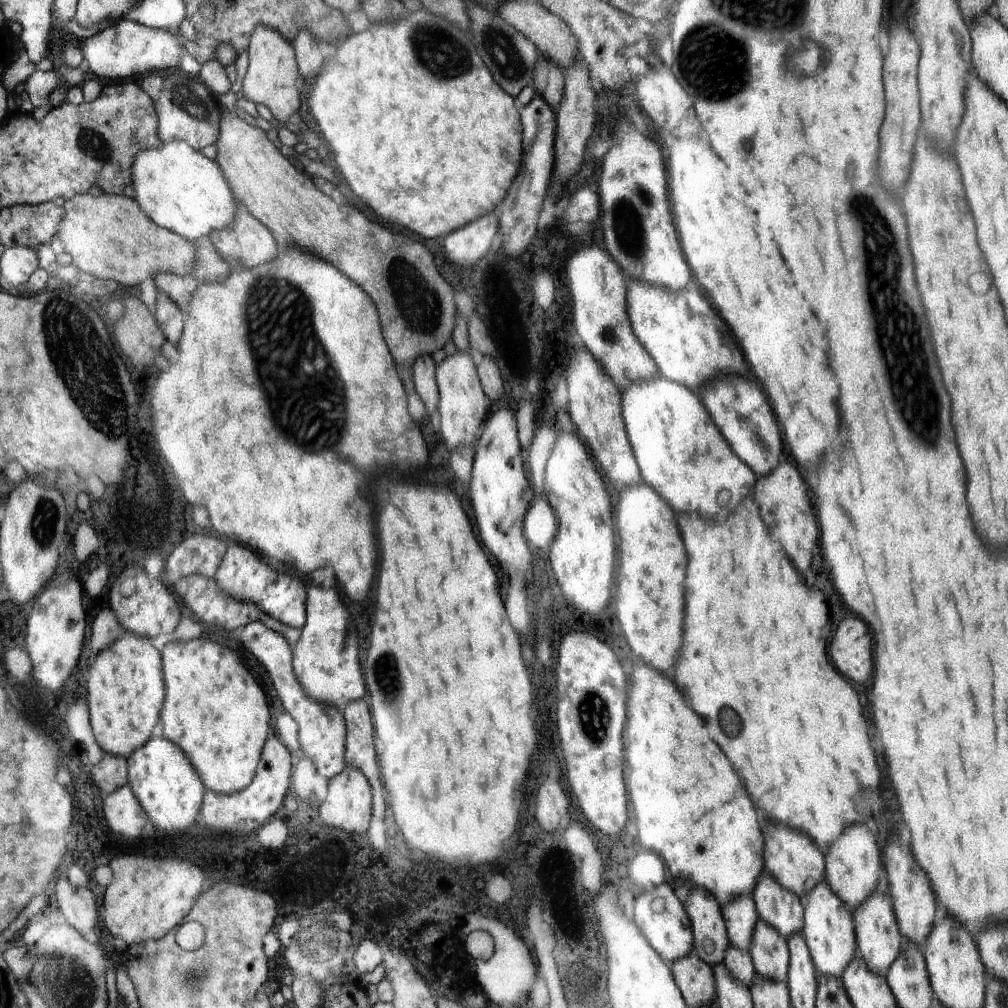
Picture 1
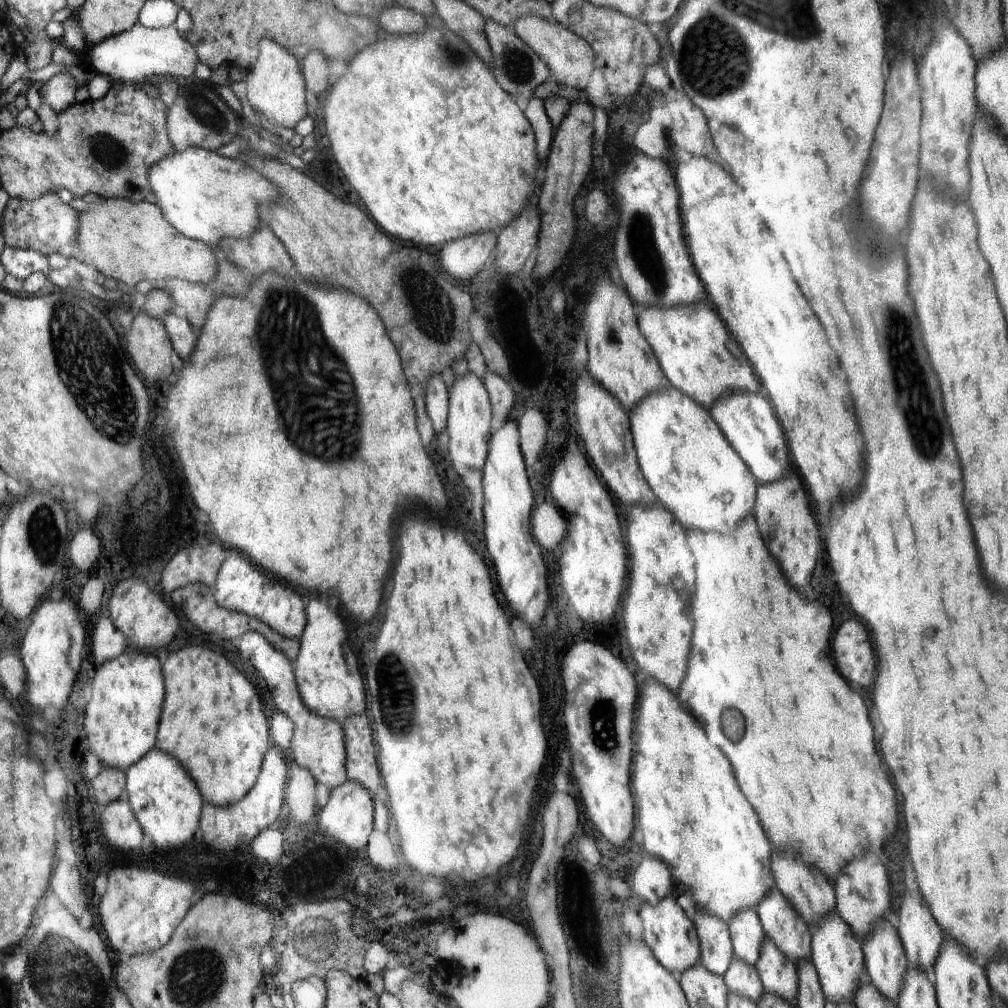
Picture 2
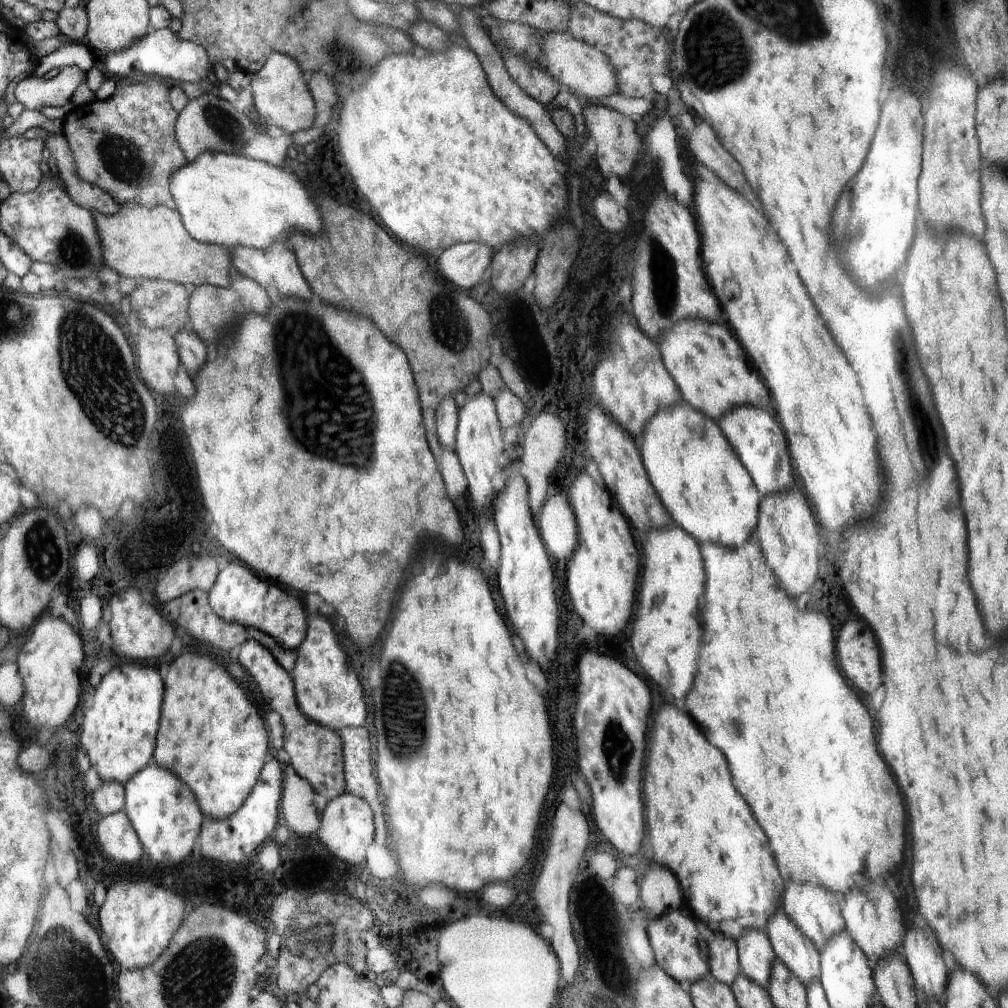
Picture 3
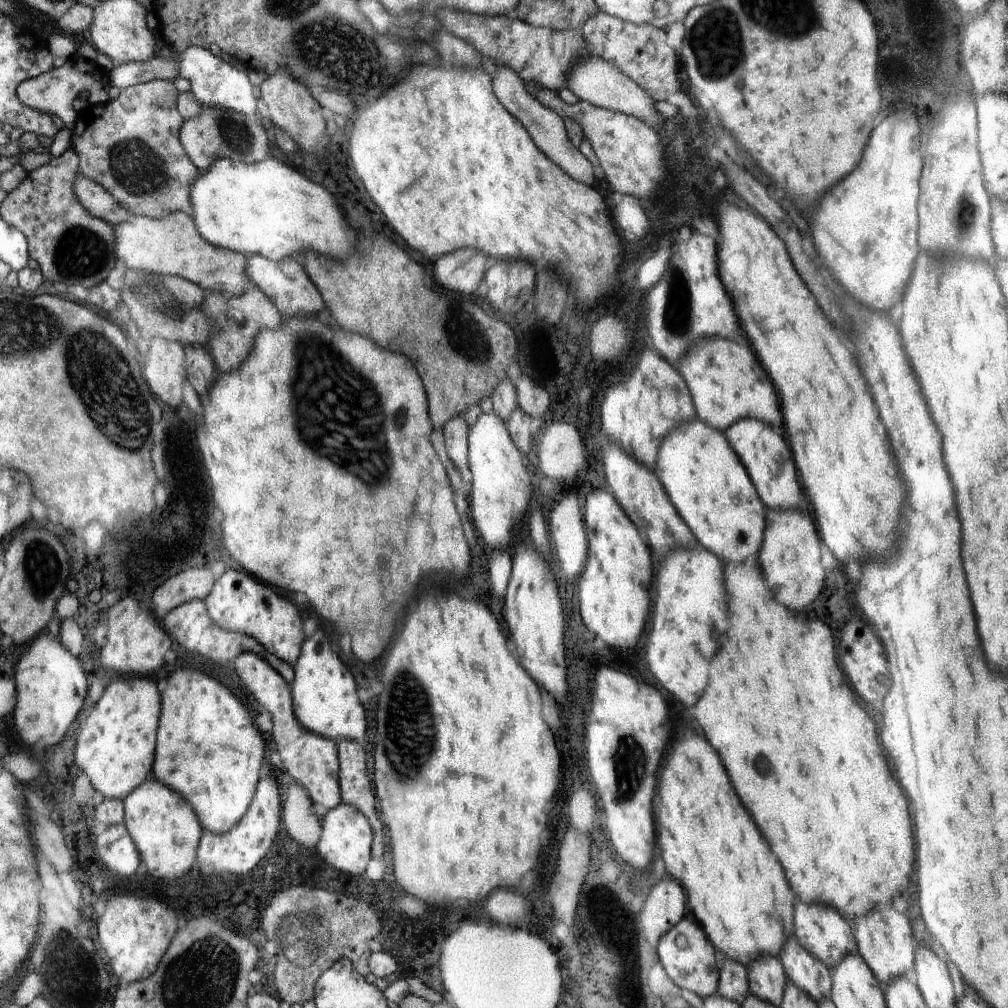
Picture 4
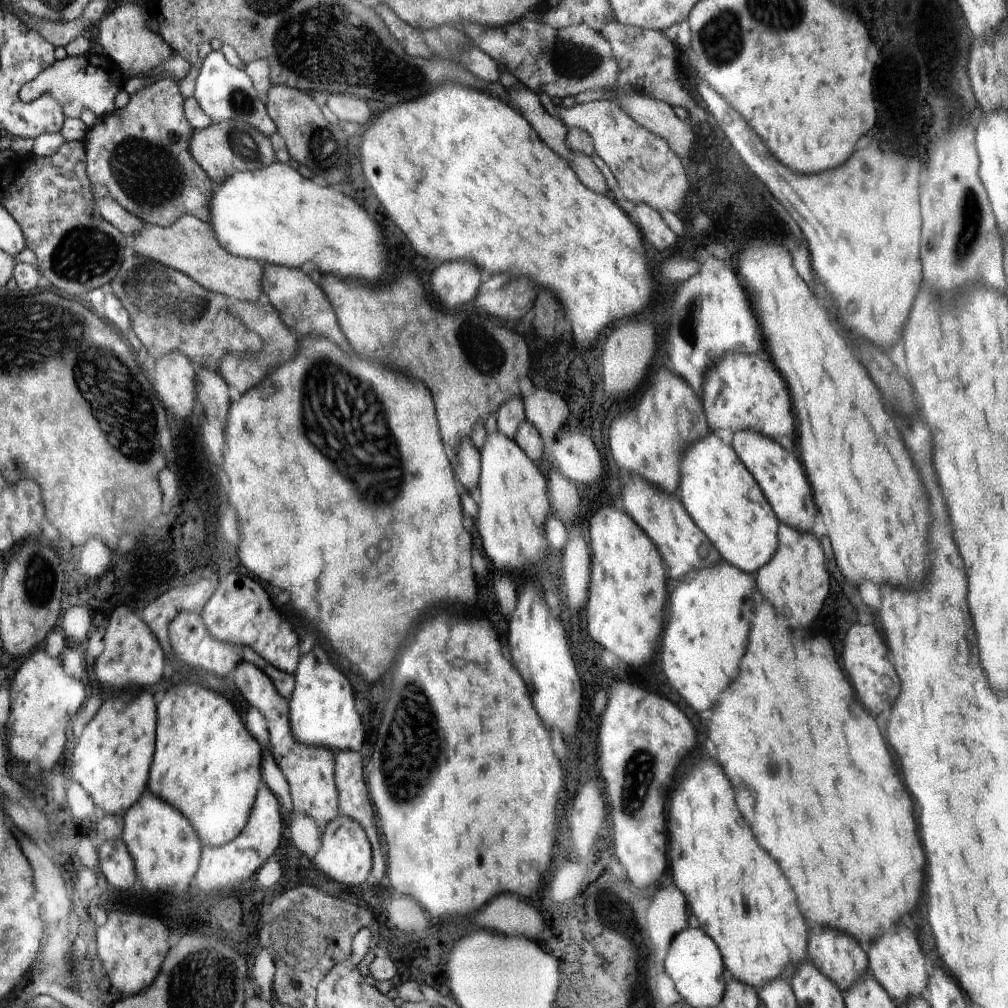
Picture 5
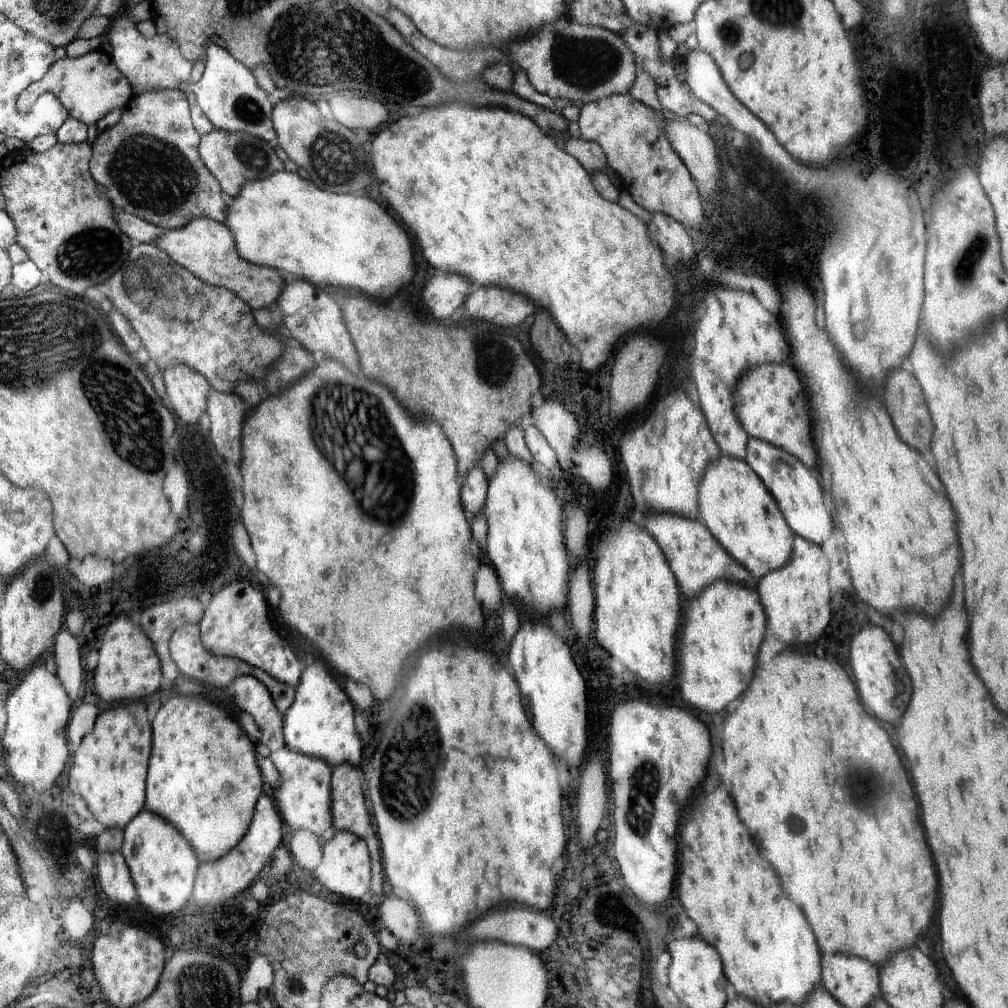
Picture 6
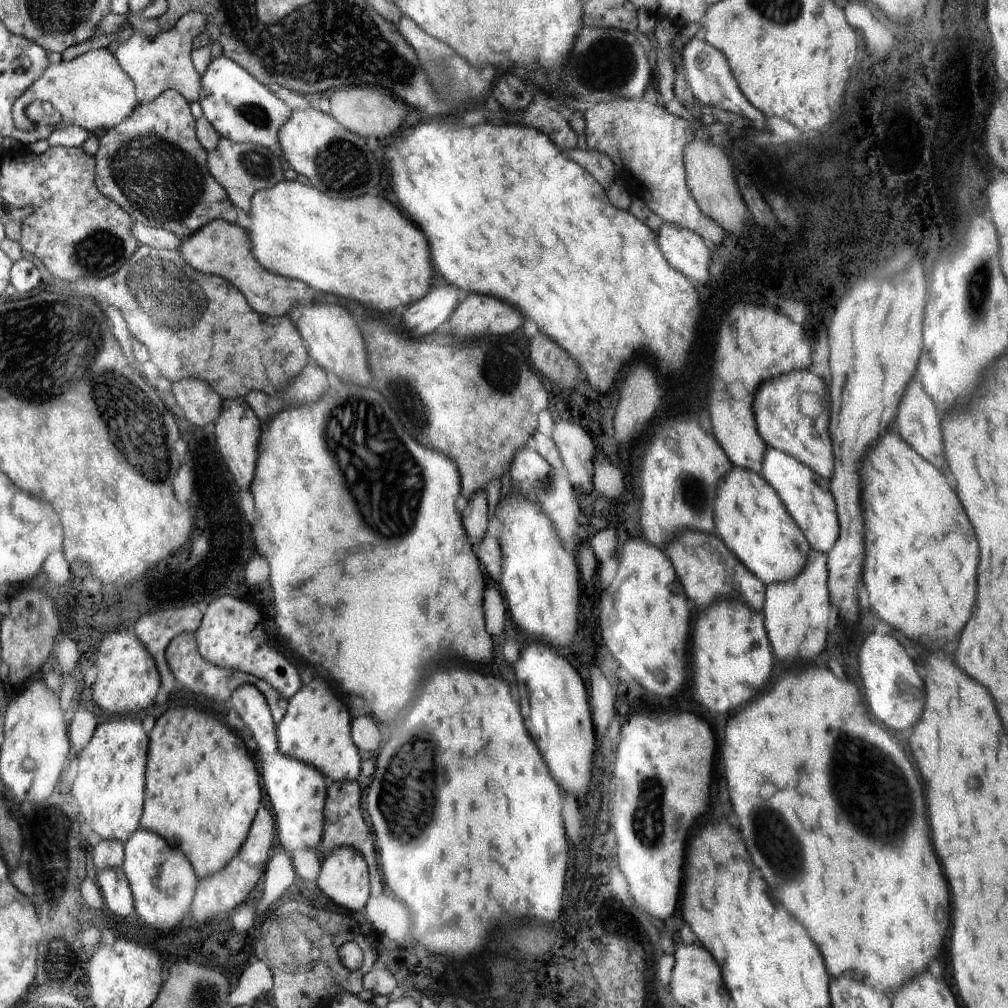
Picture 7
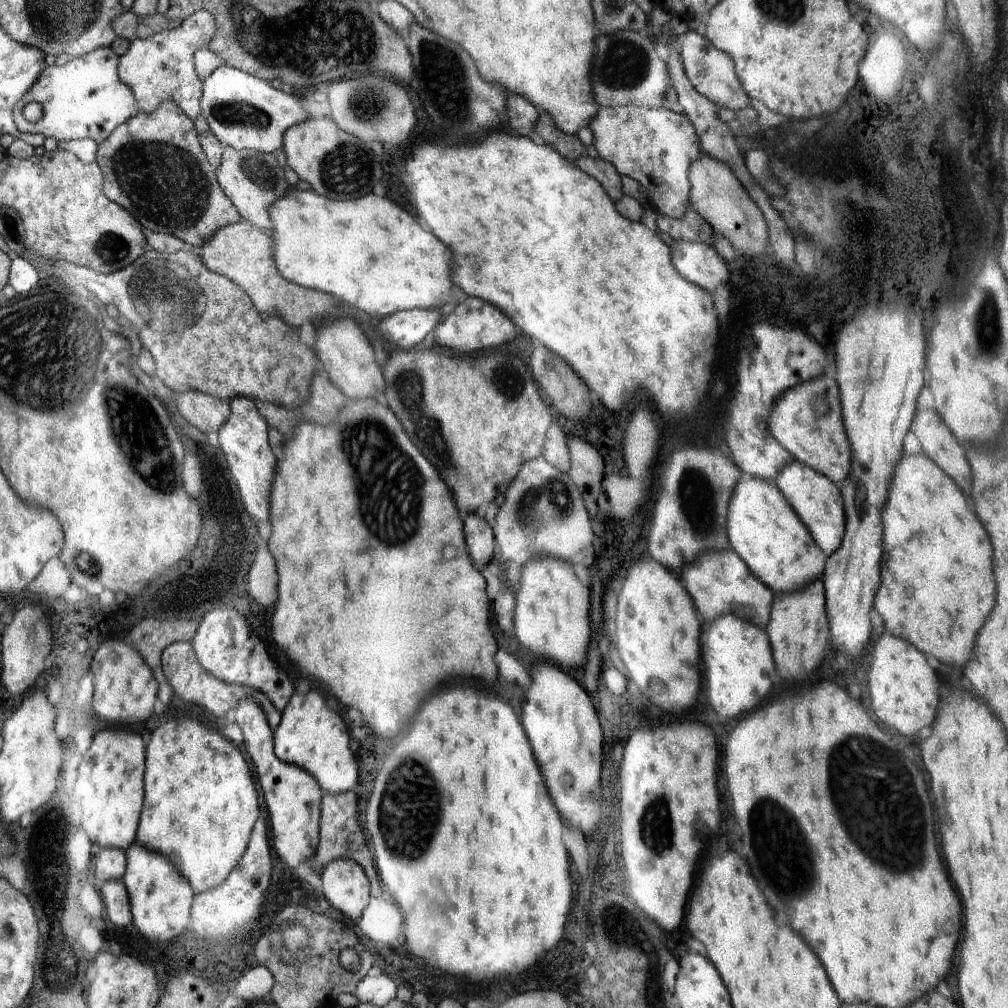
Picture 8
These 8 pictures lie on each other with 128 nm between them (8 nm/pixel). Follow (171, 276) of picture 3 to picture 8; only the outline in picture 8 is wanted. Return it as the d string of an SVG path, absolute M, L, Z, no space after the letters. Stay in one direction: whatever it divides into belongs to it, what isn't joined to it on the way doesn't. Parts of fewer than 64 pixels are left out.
M238 221L236 224L222 227L208 240L208 244L204 244L202 248L191 247L190 250L195 251L204 260L204 266L208 270L225 276L240 286L248 294L259 313L264 312L270 317L277 316L294 328L299 329L304 323L310 323L318 316L336 314L336 312L338 312L338 316L342 315L342 304L331 294L298 286L298 284L286 280L276 268L276 262L274 262L274 240L271 235L267 235L257 226L252 226L248 221Z

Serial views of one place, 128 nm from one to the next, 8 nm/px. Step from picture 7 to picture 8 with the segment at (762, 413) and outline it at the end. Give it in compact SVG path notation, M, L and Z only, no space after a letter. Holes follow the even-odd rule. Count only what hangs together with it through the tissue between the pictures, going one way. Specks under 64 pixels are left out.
M820 376L820 378L797 384L788 392L784 392L770 411L767 425L772 436L794 456L794 459L810 466L812 470L828 476L834 484L846 479L851 468L851 456L846 436L844 436L840 402L838 402L838 388L836 388L834 378ZM818 394L832 396L832 408L830 408L828 422L816 420L816 412L814 412L812 402Z

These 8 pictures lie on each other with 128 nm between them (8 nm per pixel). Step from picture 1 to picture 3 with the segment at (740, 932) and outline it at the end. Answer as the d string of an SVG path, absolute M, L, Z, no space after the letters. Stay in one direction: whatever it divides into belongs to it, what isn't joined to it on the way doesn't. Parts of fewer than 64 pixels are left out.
M748 930L735 943L739 970L763 989L767 989L772 976L772 964L777 961L767 934L760 930Z

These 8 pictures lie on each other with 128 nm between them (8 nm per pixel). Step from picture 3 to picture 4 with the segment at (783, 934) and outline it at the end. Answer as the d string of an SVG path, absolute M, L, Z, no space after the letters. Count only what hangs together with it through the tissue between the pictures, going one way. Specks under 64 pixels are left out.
M792 934L777 956L787 979L814 1001L831 996L831 972L818 958L804 949Z

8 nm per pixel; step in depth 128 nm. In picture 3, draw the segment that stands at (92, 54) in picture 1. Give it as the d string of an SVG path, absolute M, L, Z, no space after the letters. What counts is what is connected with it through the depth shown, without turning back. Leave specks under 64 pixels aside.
M169 28L152 29L139 43L132 48L124 48L122 52L108 52L106 60L101 65L107 75L113 78L124 78L132 72L142 72L170 80L185 80L186 82L209 82L208 76L213 72L212 65L204 47L190 41L180 40Z

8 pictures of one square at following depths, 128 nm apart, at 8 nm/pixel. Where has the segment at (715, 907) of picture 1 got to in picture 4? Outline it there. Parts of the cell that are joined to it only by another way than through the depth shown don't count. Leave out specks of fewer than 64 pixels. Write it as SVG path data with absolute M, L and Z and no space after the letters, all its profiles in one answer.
M723 958L722 967L719 967L717 994L738 1004L749 992L748 974L746 966L735 959Z

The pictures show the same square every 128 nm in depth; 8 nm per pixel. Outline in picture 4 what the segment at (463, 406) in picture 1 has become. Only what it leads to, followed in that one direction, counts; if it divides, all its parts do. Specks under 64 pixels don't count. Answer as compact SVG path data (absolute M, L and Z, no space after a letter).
M494 412L482 414L474 426L467 431L469 472L471 473L472 518L480 530L484 542L490 548L502 548L516 540L514 532L520 532L520 524L528 510L528 502L534 496L530 482L534 480L526 472L520 453L512 443L505 422Z

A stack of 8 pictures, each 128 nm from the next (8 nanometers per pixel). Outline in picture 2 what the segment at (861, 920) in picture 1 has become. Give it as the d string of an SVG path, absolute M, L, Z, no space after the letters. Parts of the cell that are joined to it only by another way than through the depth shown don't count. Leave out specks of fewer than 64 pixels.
M888 919L880 920L880 924L864 940L861 948L866 972L876 990L898 1004L898 996L909 966L898 931Z

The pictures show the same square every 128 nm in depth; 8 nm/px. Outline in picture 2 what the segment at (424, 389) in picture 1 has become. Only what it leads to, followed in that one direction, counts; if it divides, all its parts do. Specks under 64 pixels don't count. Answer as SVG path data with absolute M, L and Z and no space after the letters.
M430 376L426 390L426 410L432 421L435 434L446 430L448 424L448 388L441 376Z

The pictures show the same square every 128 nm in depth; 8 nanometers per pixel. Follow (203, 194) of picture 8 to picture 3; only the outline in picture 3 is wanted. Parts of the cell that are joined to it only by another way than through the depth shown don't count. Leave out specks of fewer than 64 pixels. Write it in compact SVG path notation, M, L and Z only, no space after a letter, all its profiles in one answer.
M153 76L144 78L140 84L117 82L110 98L76 105L63 119L62 135L84 182L108 192L120 206L164 205L174 210L176 202L170 194L170 178L188 164L176 140L177 116L170 102L170 88Z

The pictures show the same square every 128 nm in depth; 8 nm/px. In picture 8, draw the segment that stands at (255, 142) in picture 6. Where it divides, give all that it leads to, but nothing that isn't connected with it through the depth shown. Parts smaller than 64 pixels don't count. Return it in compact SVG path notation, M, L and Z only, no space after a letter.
M225 145L220 166L215 168L215 174L222 192L232 201L240 216L252 226L257 226L267 235L271 235L274 224L270 220L270 208L290 188L284 177L284 169L278 166L276 154L250 149L235 150Z

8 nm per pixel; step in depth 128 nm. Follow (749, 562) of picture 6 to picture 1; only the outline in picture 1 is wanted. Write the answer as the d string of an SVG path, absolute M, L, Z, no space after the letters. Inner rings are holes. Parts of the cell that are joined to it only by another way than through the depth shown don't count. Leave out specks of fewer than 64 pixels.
M660 375L632 382L628 388L621 389L621 396L626 436L643 482L674 510L726 516L740 504L740 500L744 500L744 496L750 494L756 476L728 448L700 395L692 394L685 386ZM722 490L730 496L728 506L718 504L718 494Z

